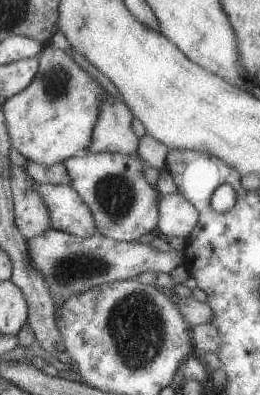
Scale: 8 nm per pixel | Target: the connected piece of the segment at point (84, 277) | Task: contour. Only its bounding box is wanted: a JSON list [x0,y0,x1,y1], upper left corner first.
[28,228,185,306]

